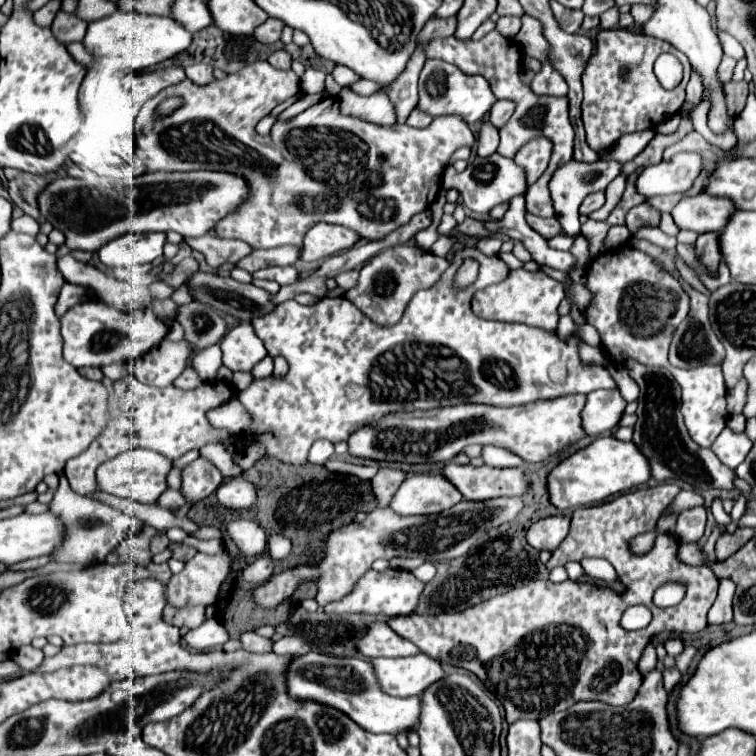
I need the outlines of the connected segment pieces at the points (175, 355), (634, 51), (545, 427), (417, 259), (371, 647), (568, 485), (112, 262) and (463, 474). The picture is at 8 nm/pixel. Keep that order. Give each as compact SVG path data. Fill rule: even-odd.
M164 339L158 349L146 355L146 363L134 365L134 375L150 387L168 387L184 371L190 355L192 347L188 341L174 343Z
M620 27L600 31L598 51L594 51L582 75L582 85L584 85L582 123L586 129L588 145L594 151L604 151L624 133L654 129L658 123L678 115L684 103L684 91L686 91L688 79L690 79L688 57L680 53L676 47L672 47L670 43L656 43L654 37L626 31ZM664 51L674 53L684 65L684 79L672 91L664 89L652 71L656 57Z
M566 395L552 401L536 401L516 407L492 407L492 405L454 405L428 411L422 417L406 417L392 413L380 421L362 427L348 439L350 453L356 457L368 457L378 461L402 461L402 463L448 463L466 445L496 445L504 447L528 463L542 463L560 453L566 445L572 445L586 437L580 411L584 409L586 395Z
M396 245L396 247L380 251L360 269L358 285L352 291L346 291L344 297L352 305L356 305L364 315L368 315L376 325L392 327L402 319L404 309L414 297L414 293L420 289L432 287L440 279L448 263L450 261L446 257L438 257L420 247Z
M372 621L368 623L368 627L364 627L364 635L360 643L356 643L356 651L362 653L366 659L408 657L420 653L414 643L398 637L384 621Z
M610 435L598 437L588 447L564 459L548 475L548 491L552 505L558 509L570 509L582 505L598 505L616 493L624 493L646 483L650 477L652 471L648 469L648 457L636 447L636 443L620 441Z
M126 233L106 243L98 255L106 267L132 267L152 263L162 255L166 233Z
M448 463L442 475L450 479L468 501L484 501L484 499L512 497L512 495L522 497L528 491L528 479L524 475L524 467L496 469L490 465L474 467L474 465Z

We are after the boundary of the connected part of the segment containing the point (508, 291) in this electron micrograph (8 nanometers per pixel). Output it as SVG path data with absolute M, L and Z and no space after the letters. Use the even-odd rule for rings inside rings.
M516 269L516 271L510 271L506 281L490 285L482 291L476 291L476 295L472 297L472 309L476 315L484 319L522 321L528 325L554 331L558 325L558 305L564 297L566 297L564 285L548 277L544 271L530 273L526 269Z

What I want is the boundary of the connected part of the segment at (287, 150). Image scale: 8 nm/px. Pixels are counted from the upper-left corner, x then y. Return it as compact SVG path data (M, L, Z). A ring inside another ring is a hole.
M258 61L250 67L244 67L240 69L238 73L234 75L228 75L226 79L216 79L208 85L196 85L192 83L190 79L184 79L176 85L170 85L166 89L162 89L156 97L152 97L150 101L146 101L138 113L138 131L134 133L136 137L136 151L134 151L134 175L142 175L142 173L148 173L148 171L190 171L190 169L210 169L210 171L234 171L242 177L246 177L250 181L250 187L252 187L252 197L250 201L244 203L244 207L238 209L238 213L232 213L228 217L224 217L218 225L216 225L216 233L218 237L228 237L228 239L242 239L246 241L252 249L272 249L272 247L282 247L282 245L296 245L296 247L302 246L302 221L328 221L328 223L334 223L334 225L344 225L352 231L356 231L360 235L360 239L366 239L366 241L374 241L374 239L382 239L384 235L392 233L394 229L406 225L410 221L410 217L414 217L416 213L422 213L430 207L430 203L434 203L436 195L438 195L438 189L440 189L440 175L442 171L446 169L446 163L450 159L450 155L460 149L460 147L472 147L474 145L474 137L472 137L472 131L468 129L468 125L456 117L456 115L448 115L448 117L438 117L432 121L430 127L426 129L414 129L414 127L408 127L408 125L392 125L392 127L380 127L380 125L374 125L374 123L368 123L364 119L356 119L356 117L346 117L346 115L340 115L338 111L338 99L336 97L326 97L322 101L318 101L316 105L308 107L306 111L302 111L300 115L296 115L294 119L290 121L280 121L280 123L274 123L272 127L272 133L268 137L260 137L255 131L257 123L266 117L266 111L268 111L268 103L284 103L286 99L294 97L296 93L300 91L300 79L296 77L294 71L278 71L274 69L268 61ZM168 97L180 97L182 99L182 105L172 111L170 115L166 117L160 117L156 111L158 111L158 105L168 99ZM302 199L308 199L308 209L304 209L304 203Z

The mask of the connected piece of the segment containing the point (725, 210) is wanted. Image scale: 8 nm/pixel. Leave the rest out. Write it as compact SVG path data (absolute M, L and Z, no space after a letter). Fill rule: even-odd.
M698 193L694 197L682 197L672 209L672 217L678 229L692 229L696 233L722 231L728 223L728 215L736 211L732 199L712 199L712 195Z

